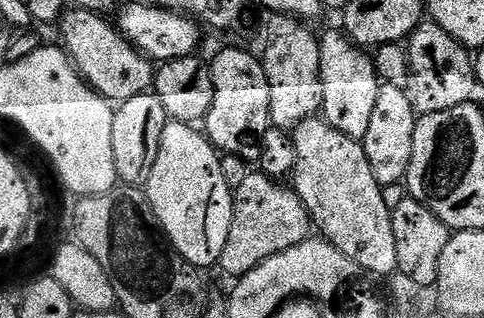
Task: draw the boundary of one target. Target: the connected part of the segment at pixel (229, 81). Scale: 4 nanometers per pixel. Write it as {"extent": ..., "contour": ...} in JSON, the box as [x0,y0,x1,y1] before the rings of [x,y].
{"extent":[202,48,272,162],"contour":[[[224,48],[216,57],[211,57],[212,77],[214,78],[214,102],[208,111],[208,117],[202,121],[203,131],[208,141],[221,153],[237,156],[249,162],[259,161],[262,154],[260,139],[272,124],[270,114],[270,82],[266,78],[266,70],[261,57],[244,48]]]}

